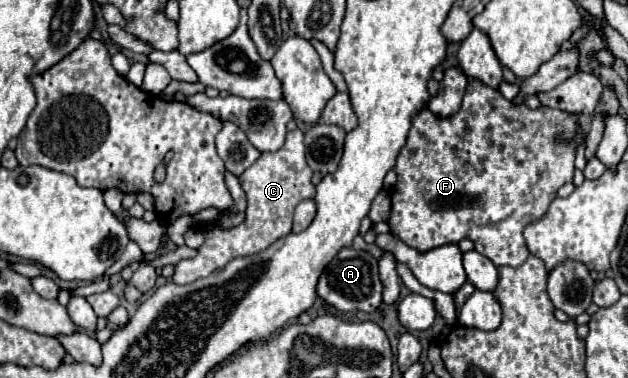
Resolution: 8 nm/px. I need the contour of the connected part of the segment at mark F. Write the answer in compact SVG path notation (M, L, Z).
M469 80L463 104L453 116L441 118L423 108L411 118L407 144L395 164L397 182L391 188L391 216L387 222L393 234L419 252L469 238L475 250L495 266L523 264L529 256L523 230L527 224L541 220L557 190L573 180L577 130L579 116L575 114L545 106L531 110L525 104L513 104L481 80Z

